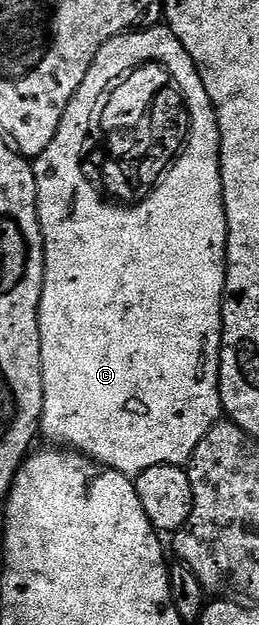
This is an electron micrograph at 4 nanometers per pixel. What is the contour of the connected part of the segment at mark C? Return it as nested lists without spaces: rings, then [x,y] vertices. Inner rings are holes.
[[[142,27],[137,31],[122,33],[108,43],[104,43],[100,47],[100,51],[96,55],[92,67],[88,67],[88,75],[84,75],[84,83],[80,83],[76,95],[72,95],[72,99],[66,104],[64,119],[62,120],[62,126],[58,129],[56,139],[52,139],[52,143],[33,162],[33,166],[36,191],[38,192],[38,222],[42,228],[42,242],[44,243],[44,255],[46,256],[42,298],[40,299],[40,307],[38,308],[40,359],[42,360],[42,382],[44,383],[41,432],[43,434],[47,433],[54,440],[51,442],[61,443],[63,446],[77,452],[85,453],[86,456],[92,458],[98,464],[107,465],[109,469],[115,469],[127,475],[137,475],[148,471],[148,467],[156,467],[157,465],[185,466],[190,460],[192,451],[196,451],[196,443],[200,443],[200,439],[204,439],[204,435],[208,435],[210,428],[218,421],[223,420],[224,417],[222,396],[220,395],[220,387],[218,386],[218,364],[220,363],[220,355],[222,354],[222,296],[226,290],[226,244],[228,243],[230,232],[228,231],[226,208],[224,207],[224,199],[222,198],[220,131],[218,130],[216,111],[214,110],[213,103],[208,99],[208,91],[204,91],[204,83],[196,71],[193,59],[188,55],[188,51],[184,51],[184,47],[176,39],[176,35],[171,33],[169,28],[166,27]],[[79,89],[100,89],[98,91],[98,99],[96,99],[92,111],[88,111],[86,133],[84,133],[84,139],[80,139],[80,141],[78,141],[78,133],[70,133],[70,129],[78,129],[78,117],[82,117],[82,92]],[[150,189],[154,189],[154,191],[158,189],[158,193],[154,193],[154,197],[150,197],[150,201],[146,201],[146,205],[142,205],[142,209],[130,209],[130,213],[122,213],[122,209],[106,209],[106,207],[110,207],[108,205],[110,203],[110,197],[114,201],[120,201],[120,203],[132,203],[132,199],[138,201],[142,195],[148,195]]]

